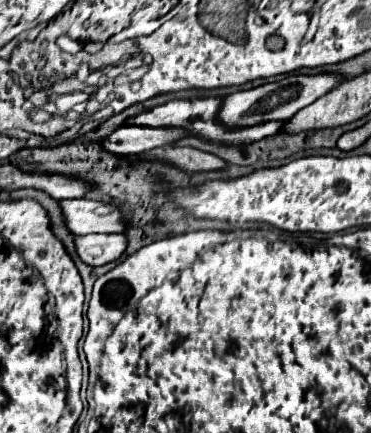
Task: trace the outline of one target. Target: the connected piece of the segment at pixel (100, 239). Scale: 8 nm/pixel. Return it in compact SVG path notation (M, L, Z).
M91 233L91 235L75 235L75 249L83 263L97 267L121 257L127 247L125 235L105 235L105 233Z

